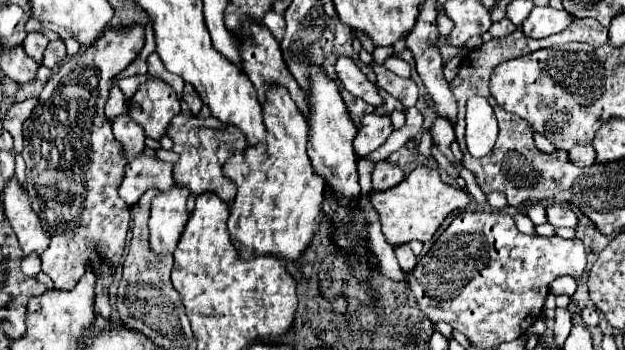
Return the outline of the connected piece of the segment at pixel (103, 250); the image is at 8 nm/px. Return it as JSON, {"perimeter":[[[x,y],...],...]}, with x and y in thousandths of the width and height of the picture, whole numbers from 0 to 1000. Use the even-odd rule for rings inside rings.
{"perimeter":[[[214,66],[214,77],[170,83],[166,106],[157,111],[141,140],[131,140],[125,157],[102,174],[96,197],[86,203],[83,226],[74,237],[64,266],[64,300],[54,306],[51,329],[38,346],[38,426],[35,449],[42,460],[42,534],[51,569],[51,591],[67,631],[67,654],[80,677],[77,711],[67,723],[67,774],[80,786],[93,826],[115,826],[125,797],[134,786],[138,757],[147,757],[154,780],[154,889],[176,917],[176,871],[170,826],[179,809],[186,757],[192,751],[202,660],[208,637],[205,580],[192,569],[189,540],[198,511],[195,414],[179,386],[179,363],[166,334],[166,300],[176,260],[176,226],[202,197],[214,163],[230,134],[230,77]],[[115,403],[144,403],[141,437],[115,443]]]}

